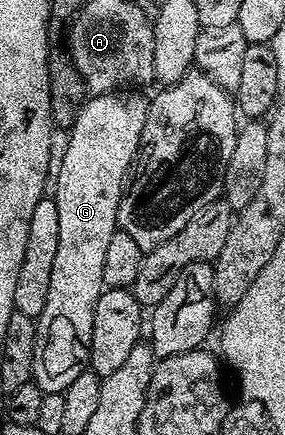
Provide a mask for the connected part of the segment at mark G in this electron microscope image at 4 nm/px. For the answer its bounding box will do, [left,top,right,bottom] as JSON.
[33,90,148,394]

